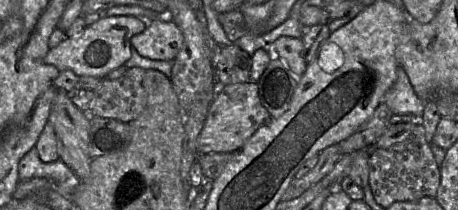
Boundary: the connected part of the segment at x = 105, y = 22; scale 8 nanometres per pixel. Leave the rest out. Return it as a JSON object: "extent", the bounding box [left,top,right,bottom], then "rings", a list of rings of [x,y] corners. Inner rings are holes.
{"extent":[44,16,146,79],"rings":[[[134,16],[101,18],[85,27],[79,36],[67,37],[56,47],[49,49],[44,63],[55,66],[59,71],[72,70],[78,77],[93,76],[105,79],[111,71],[123,66],[130,59],[130,39],[145,28],[146,22]]]}

